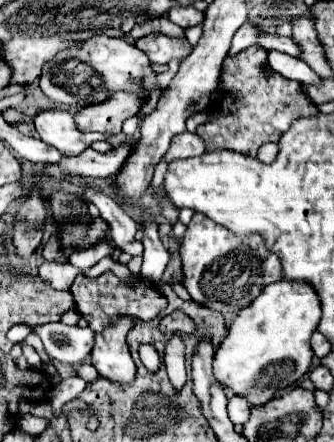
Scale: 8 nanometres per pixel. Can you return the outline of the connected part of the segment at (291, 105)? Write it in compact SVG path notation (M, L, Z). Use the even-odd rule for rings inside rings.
M251 45L245 51L237 53L235 57L227 57L223 61L223 91L217 99L239 99L239 105L235 103L233 113L225 115L215 115L211 121L203 123L197 127L197 135L203 137L207 151L217 151L217 149L229 149L237 151L249 157L255 157L259 147L269 141L269 135L273 133L273 143L279 141L279 137L293 125L293 121L301 117L313 117L317 115L317 105L309 101L305 89L301 83L287 79L279 73L275 73L267 65L267 51L259 45ZM241 99L251 101L257 99L257 107L251 103L241 103Z

